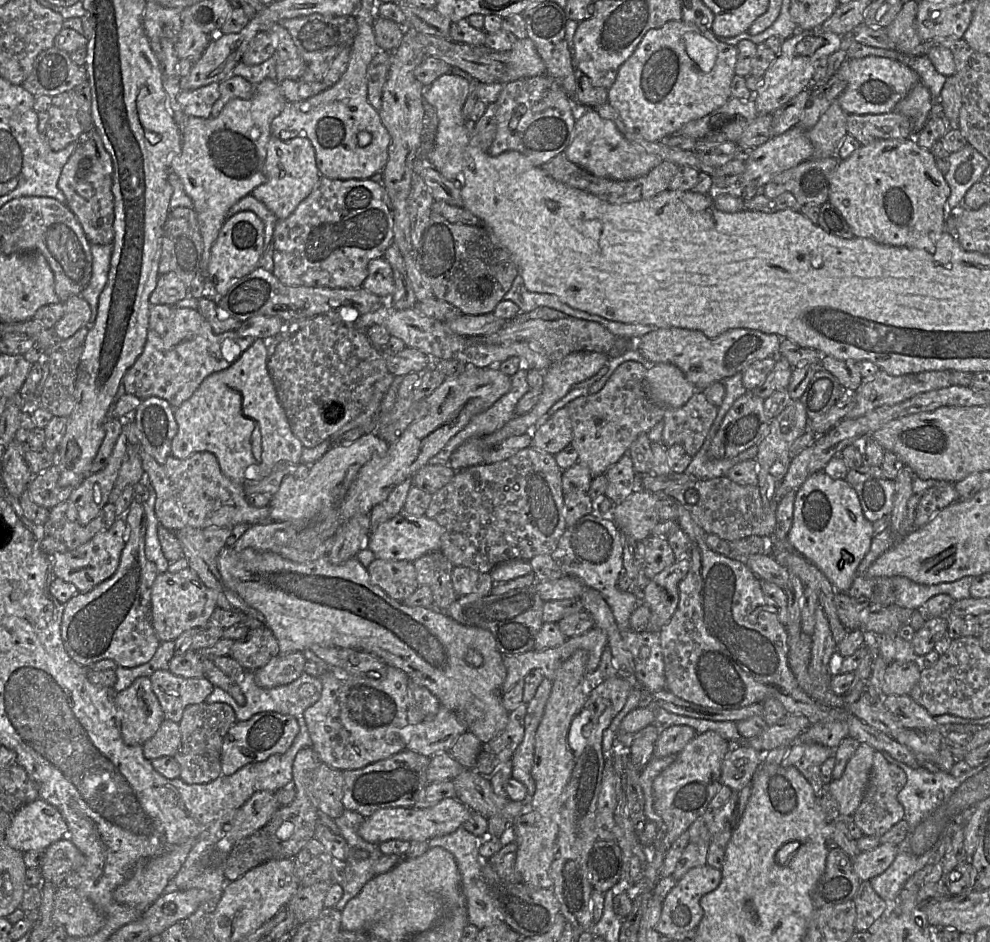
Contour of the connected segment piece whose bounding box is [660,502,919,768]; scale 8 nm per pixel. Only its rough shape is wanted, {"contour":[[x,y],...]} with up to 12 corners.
{"contour":[[691,543],[678,607],[660,630],[667,689],[714,709],[776,698],[812,724],[911,768],[906,746],[820,706],[788,665],[761,579]]}

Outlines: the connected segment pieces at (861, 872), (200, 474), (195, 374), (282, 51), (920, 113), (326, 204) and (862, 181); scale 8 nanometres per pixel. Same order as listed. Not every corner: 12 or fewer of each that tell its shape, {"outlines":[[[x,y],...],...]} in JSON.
{"outlines":[[[883,843],[852,859],[860,881],[882,874],[894,861],[898,845]],[[132,418],[127,441],[140,450],[156,493],[159,524],[234,527],[272,522],[214,454],[159,464],[142,450]],[[152,305],[122,383],[177,408],[254,341]],[[268,31],[275,48],[276,81],[299,80],[306,71],[290,33]],[[919,82],[891,112],[908,117],[914,133],[927,123],[931,93]],[[383,184],[317,185],[273,231],[287,286],[359,288],[394,242]],[[914,138],[840,160],[830,201],[856,237],[933,249],[950,187]]]}

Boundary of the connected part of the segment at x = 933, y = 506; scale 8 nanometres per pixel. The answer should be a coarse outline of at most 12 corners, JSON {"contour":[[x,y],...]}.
{"contour":[[939,481],[926,490],[915,511],[913,529],[958,501],[954,484]]}

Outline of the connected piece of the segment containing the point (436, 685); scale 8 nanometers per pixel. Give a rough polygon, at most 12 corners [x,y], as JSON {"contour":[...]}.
{"contour":[[225,546],[280,654],[365,651],[482,744],[507,726],[491,632],[409,607],[356,556]]}

